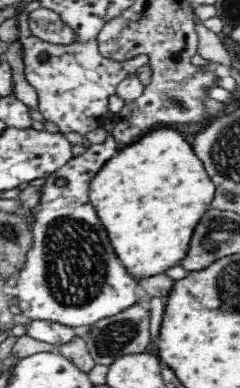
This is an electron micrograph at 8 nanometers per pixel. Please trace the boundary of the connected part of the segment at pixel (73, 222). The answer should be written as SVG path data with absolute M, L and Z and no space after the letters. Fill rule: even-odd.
M111 117L104 124L104 128L107 131L107 137L103 143L91 144L84 153L74 156L62 168L46 177L46 183L42 186L43 194L40 204L29 212L34 221L32 224L34 243L28 252L24 268L19 272L16 284L19 293L16 298L18 308L31 321L46 320L78 330L118 315L138 302L134 293L138 281L122 266L89 198L89 187L94 176L117 153L119 148L111 133L113 131ZM60 178L64 178L68 184L56 186L56 181Z

